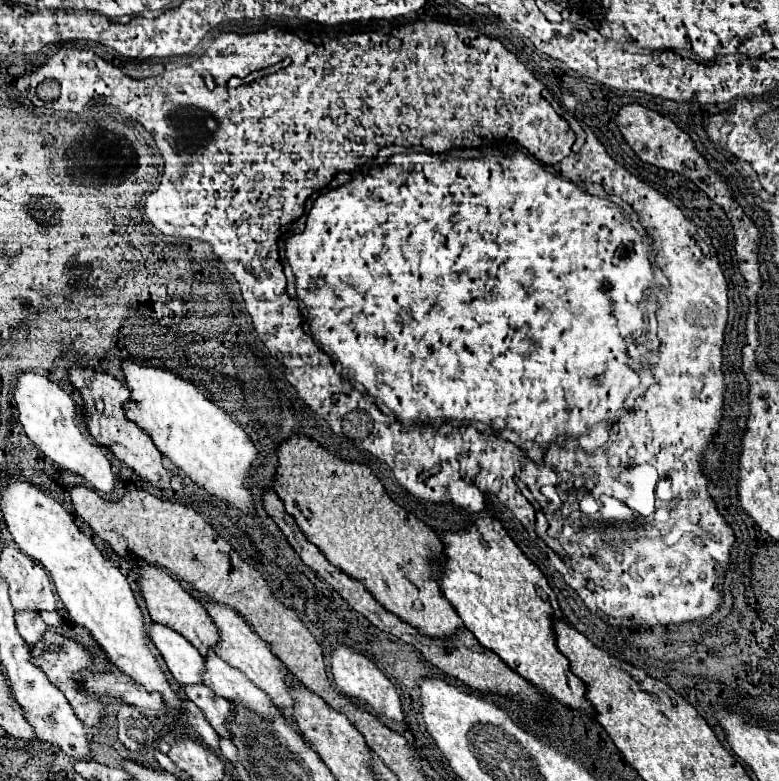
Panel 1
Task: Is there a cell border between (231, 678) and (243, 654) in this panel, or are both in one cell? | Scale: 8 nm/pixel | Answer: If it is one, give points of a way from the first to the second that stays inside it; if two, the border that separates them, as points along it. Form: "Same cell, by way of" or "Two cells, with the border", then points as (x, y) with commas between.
Two cells, with the border (213, 649), (224, 662), (243, 672), (250, 682), (253, 682), (262, 692), (265, 692), (281, 712)

